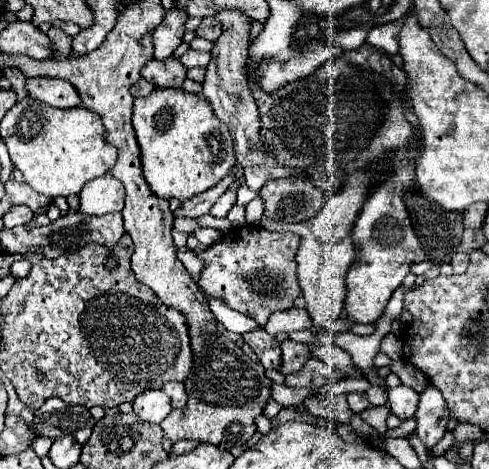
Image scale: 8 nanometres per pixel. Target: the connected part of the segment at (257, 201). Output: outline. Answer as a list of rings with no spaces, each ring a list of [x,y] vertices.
[[[256,196],[252,202],[246,204],[246,222],[254,226],[262,218],[262,214],[264,214],[264,202],[260,196]]]

